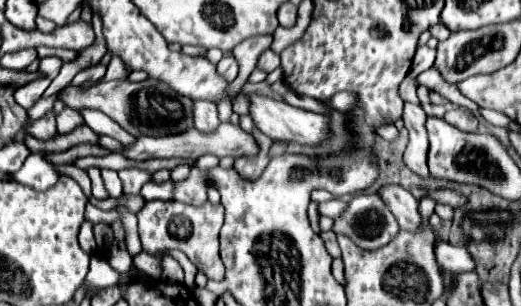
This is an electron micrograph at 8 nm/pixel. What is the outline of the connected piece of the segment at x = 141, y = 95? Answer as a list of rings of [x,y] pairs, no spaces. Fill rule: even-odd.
[[[114,79],[100,85],[94,85],[90,89],[80,89],[76,85],[68,85],[60,99],[70,109],[96,109],[112,117],[122,129],[126,129],[130,135],[172,135],[172,133],[184,133],[184,129],[192,127],[192,99],[178,95],[168,85],[156,79],[146,79],[140,83],[132,83],[128,79]],[[178,117],[190,117],[180,119]]]

